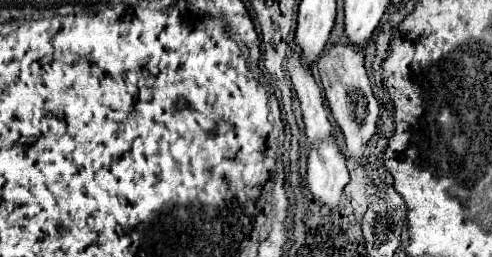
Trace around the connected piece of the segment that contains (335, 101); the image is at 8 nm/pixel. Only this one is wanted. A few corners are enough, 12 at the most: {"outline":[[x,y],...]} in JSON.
{"outline":[[334,44],[320,82],[352,158],[376,132],[364,54]]}

